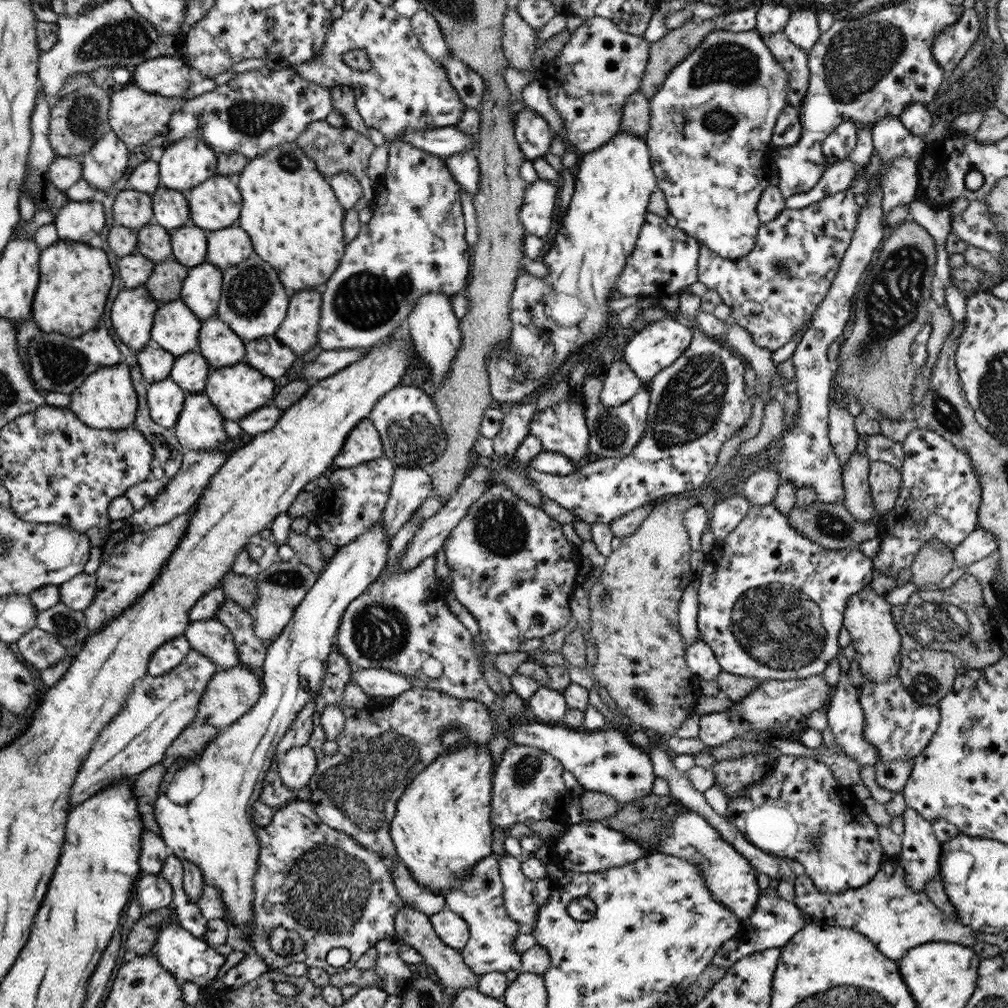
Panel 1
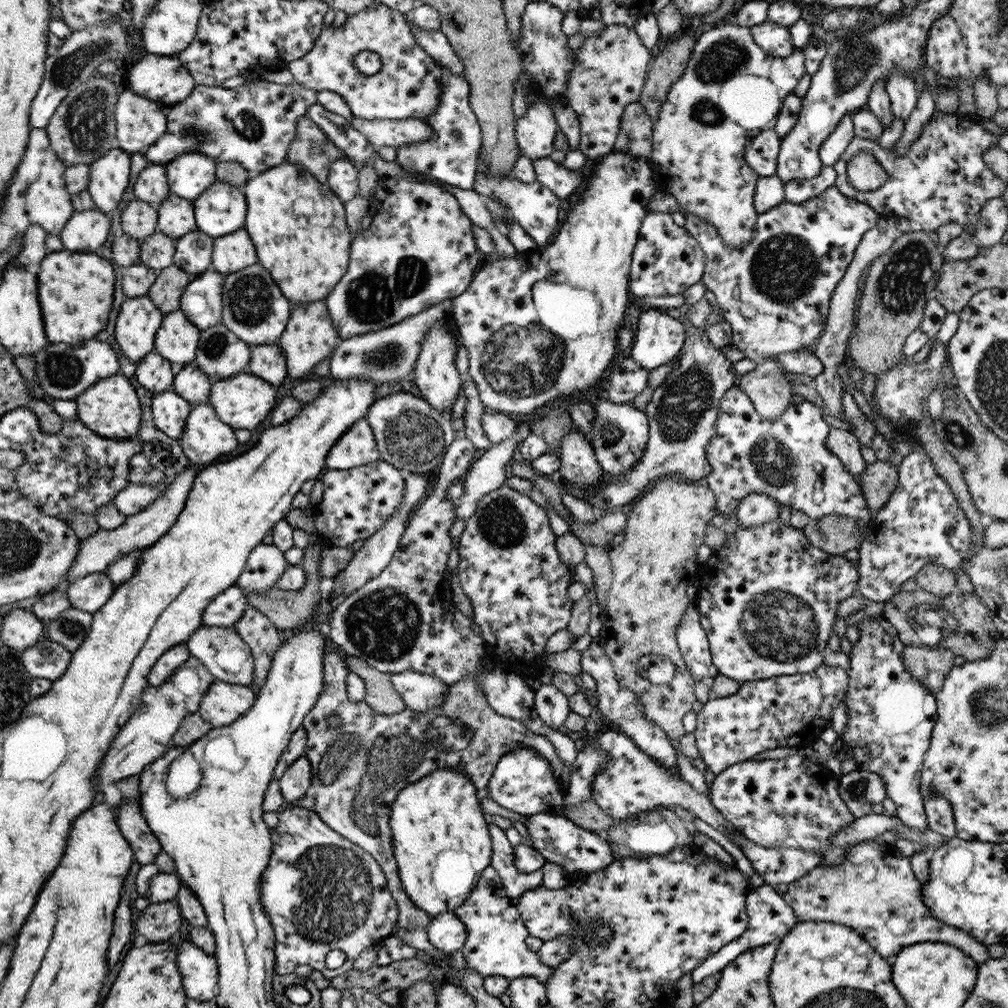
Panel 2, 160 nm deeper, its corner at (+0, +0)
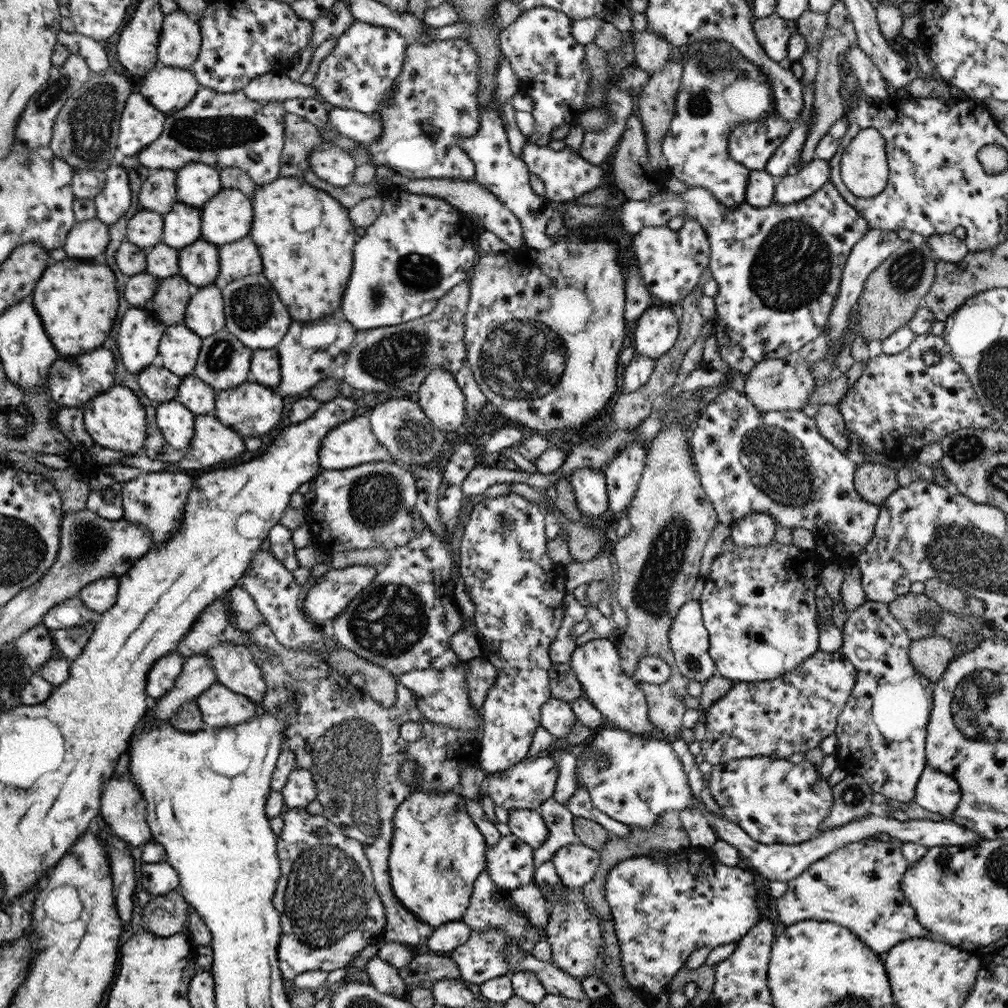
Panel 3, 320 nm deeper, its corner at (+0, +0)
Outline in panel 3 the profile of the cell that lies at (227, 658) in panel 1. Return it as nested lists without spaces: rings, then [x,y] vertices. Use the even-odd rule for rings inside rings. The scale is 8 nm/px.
[[[223,642],[205,652],[213,660],[219,683],[254,700],[261,709],[267,691],[259,664],[248,648],[233,642]]]

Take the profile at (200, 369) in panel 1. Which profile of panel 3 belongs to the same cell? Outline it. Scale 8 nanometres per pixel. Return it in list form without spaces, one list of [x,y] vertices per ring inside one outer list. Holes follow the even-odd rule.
[[[193,375],[182,378],[179,387],[178,400],[180,400],[196,416],[206,415],[215,411],[217,392],[207,382]]]

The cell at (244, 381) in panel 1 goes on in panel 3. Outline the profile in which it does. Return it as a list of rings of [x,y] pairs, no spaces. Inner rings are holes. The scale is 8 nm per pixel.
[[[248,380],[240,387],[217,392],[214,414],[227,428],[234,429],[240,436],[261,438],[272,430],[276,430],[282,422],[284,402],[282,402],[282,396],[278,396],[267,385],[252,383]]]

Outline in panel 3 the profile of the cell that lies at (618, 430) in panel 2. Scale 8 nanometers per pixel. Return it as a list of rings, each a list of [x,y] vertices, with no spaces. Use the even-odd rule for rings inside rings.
[[[639,442],[619,450],[605,470],[609,509],[616,516],[626,514],[631,505],[645,465],[645,447]]]

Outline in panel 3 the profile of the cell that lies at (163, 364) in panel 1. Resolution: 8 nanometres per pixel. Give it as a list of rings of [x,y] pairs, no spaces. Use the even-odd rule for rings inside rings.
[[[152,365],[139,374],[138,382],[141,392],[158,404],[177,400],[183,380],[166,368],[156,368]]]

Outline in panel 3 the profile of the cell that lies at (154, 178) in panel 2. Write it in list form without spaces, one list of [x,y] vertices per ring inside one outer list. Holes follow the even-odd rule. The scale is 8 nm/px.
[[[156,170],[142,184],[138,200],[146,210],[168,214],[178,201],[177,172],[175,170]]]

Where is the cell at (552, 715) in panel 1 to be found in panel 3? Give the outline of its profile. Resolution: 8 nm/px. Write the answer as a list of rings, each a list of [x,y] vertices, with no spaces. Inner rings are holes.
[[[551,696],[541,708],[540,724],[554,738],[564,738],[577,721],[571,703]]]

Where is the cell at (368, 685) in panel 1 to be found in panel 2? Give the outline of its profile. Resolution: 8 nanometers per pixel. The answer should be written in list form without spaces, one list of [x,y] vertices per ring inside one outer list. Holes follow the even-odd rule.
[[[412,670],[398,674],[390,673],[390,676],[405,706],[416,712],[435,710],[447,698],[450,686],[438,677]]]

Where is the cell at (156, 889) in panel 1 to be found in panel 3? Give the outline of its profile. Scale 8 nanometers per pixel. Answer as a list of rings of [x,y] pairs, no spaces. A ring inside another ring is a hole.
[[[168,862],[143,863],[140,866],[140,886],[151,896],[164,896],[179,887],[179,877]]]

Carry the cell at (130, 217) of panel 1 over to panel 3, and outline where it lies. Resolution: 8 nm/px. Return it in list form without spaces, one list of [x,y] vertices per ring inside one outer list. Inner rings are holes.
[[[142,209],[127,224],[127,240],[142,249],[149,250],[163,242],[163,215]]]

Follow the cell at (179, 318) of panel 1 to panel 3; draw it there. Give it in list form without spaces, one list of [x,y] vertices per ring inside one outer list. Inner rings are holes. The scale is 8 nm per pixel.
[[[184,322],[167,326],[167,332],[159,344],[162,367],[180,378],[193,375],[202,351],[203,339]]]

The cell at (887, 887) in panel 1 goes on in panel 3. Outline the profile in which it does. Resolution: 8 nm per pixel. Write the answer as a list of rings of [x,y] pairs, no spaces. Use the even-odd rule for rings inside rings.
[[[876,839],[862,840],[846,844],[830,852],[828,856],[816,860],[804,870],[798,878],[786,882],[788,890],[784,896],[776,899],[776,917],[786,926],[803,920],[818,920],[833,922],[852,931],[868,948],[883,957],[893,946],[899,942],[932,937],[931,932],[920,924],[914,908],[902,891],[901,880],[908,872],[908,864],[900,847],[890,841],[881,842]]]

